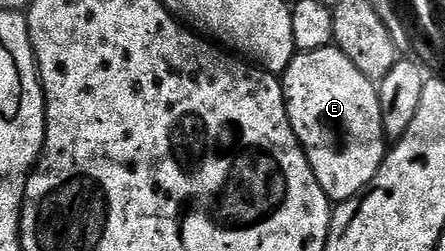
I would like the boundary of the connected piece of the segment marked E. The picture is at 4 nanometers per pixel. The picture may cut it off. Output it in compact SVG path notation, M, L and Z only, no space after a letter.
M329 46L322 50L297 52L290 66L282 73L284 101L288 107L290 126L304 147L306 158L318 178L318 186L327 194L329 200L339 202L360 195L369 182L378 174L386 155L386 137L380 105L380 89L342 50Z

